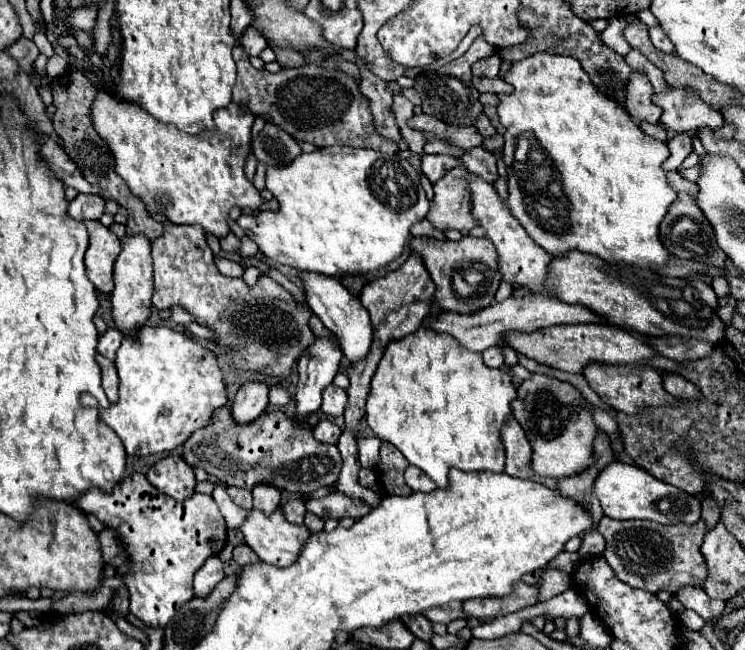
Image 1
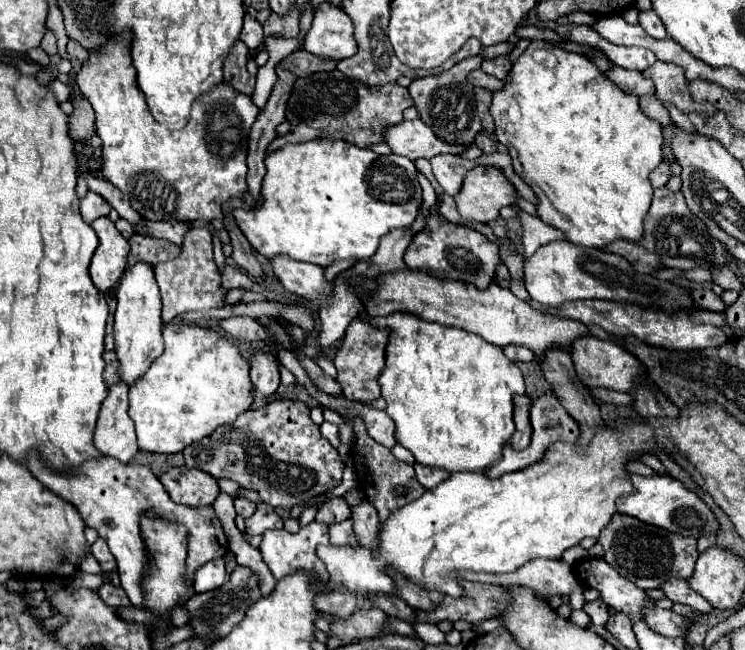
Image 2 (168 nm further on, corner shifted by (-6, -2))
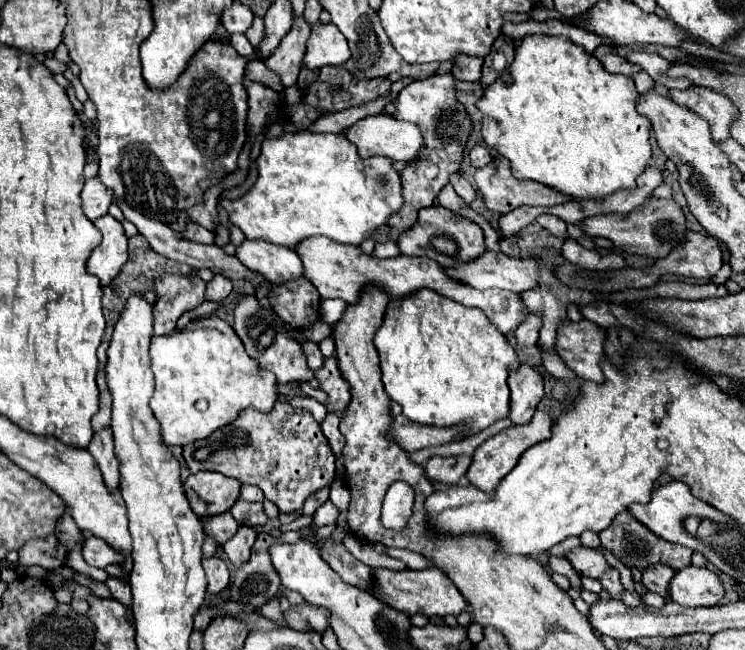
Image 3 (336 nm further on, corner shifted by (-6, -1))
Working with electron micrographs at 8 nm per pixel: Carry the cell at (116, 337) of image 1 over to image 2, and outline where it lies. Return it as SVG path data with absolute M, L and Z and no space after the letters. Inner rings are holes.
M106 351L104 353L104 361L106 361L106 369L104 369L104 383L106 387L110 387L112 383L118 383L120 377L118 377L118 359L116 359L116 353L114 351Z

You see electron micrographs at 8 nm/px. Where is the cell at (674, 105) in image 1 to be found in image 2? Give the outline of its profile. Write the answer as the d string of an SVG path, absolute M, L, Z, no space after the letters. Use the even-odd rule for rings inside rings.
M656 61L652 67L648 67L646 71L642 71L642 75L648 75L648 79L654 81L656 87L656 97L666 103L674 103L678 109L682 109L684 113L690 111L698 111L704 115L712 115L716 107L712 107L710 103L696 103L690 93L688 93L688 81L684 77L684 69L674 65L674 63L664 63L664 61Z

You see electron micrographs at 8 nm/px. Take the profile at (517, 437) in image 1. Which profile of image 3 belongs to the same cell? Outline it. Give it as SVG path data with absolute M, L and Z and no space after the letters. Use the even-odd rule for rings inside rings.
M520 366L516 372L512 372L512 376L508 376L508 388L512 424L514 426L528 424L534 416L536 404L544 394L542 376L530 366Z

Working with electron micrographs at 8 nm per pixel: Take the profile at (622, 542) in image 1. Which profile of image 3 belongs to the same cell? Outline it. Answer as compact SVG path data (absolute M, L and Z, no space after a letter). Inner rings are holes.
M620 512L620 514L612 520L612 524L608 526L608 530L600 532L600 542L602 542L602 546L608 548L620 562L624 562L626 566L638 568L640 572L644 572L650 564L656 564L656 562L662 562L662 564L666 564L666 566L672 566L674 570L680 570L680 568L688 566L688 564L690 564L690 558L692 558L692 550L690 550L690 548L662 540L660 536L656 536L654 532L650 532L644 524L640 524L630 512Z

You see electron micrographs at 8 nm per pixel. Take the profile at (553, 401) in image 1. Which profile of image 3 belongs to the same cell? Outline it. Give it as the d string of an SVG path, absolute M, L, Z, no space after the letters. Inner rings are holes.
M536 410L532 422L528 422L528 426L511 426L507 429L490 436L484 444L480 444L472 456L472 464L468 468L468 480L470 484L474 484L476 488L480 488L482 492L492 492L496 488L496 484L518 464L520 456L534 444L544 442L552 436L552 426L554 426L554 418L548 412Z

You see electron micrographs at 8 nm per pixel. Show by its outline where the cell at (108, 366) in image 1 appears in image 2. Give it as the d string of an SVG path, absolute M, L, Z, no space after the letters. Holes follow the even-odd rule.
M116 383L110 387L102 403L94 431L94 447L108 457L128 463L138 453L134 423L128 415L128 385Z

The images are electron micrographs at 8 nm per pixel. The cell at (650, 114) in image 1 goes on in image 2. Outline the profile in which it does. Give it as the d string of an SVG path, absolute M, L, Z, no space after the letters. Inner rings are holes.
M618 65L612 67L612 71L608 71L610 81L614 81L624 93L634 93L634 95L652 95L654 93L654 85L650 79L642 77L640 71L628 71L622 69Z

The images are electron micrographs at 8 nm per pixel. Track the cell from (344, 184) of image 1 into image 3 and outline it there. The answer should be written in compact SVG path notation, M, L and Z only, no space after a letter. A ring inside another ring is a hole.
M286 134L276 140L264 140L262 152L258 156L258 180L256 184L238 200L220 202L230 216L230 222L238 226L246 238L264 240L270 244L286 246L296 250L296 246L312 236L328 236L342 244L360 246L368 240L380 226L388 222L392 214L402 208L402 180L398 170L394 170L392 160L374 156L360 158L356 146L348 142L342 134Z

